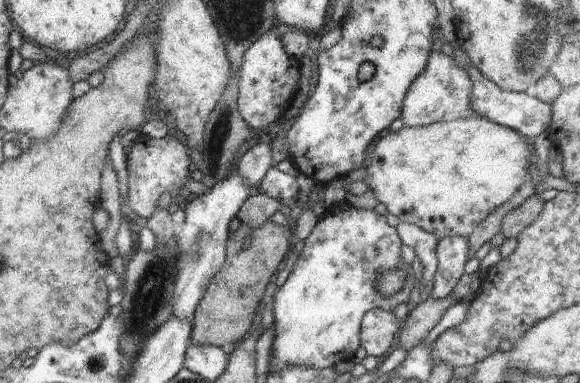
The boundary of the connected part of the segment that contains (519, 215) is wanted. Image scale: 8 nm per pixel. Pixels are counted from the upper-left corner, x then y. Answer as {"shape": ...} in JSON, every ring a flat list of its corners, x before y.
{"shape":[[540,195,528,197,518,208,503,215,500,234,506,238,517,238,527,226,537,220,544,205,545,201]]}

